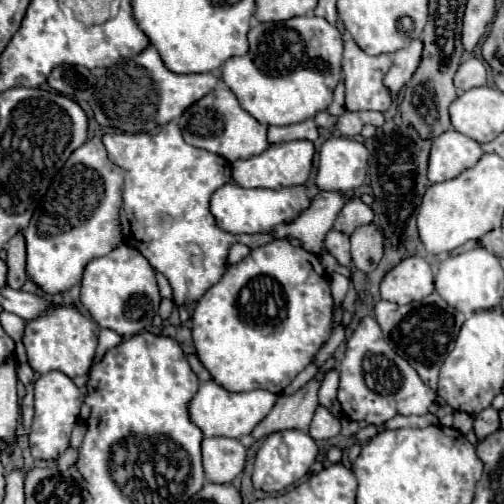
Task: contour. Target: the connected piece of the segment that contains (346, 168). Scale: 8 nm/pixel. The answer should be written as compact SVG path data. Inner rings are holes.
M331 137L319 153L317 185L327 191L351 191L365 179L367 149L351 137Z

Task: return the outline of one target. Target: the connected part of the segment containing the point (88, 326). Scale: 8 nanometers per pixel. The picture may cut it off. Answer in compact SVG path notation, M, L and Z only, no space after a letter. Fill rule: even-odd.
M53 307L47 311L47 315L37 317L27 323L25 327L25 349L29 365L37 373L49 373L49 371L63 371L67 377L85 375L91 367L95 349L97 349L97 333L99 327L95 321L81 315L75 307Z

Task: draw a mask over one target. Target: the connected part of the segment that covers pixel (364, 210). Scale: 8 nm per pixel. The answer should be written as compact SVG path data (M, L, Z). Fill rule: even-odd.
M355 199L343 207L333 227L345 235L351 235L357 227L371 223L371 219L373 219L373 211L361 199Z

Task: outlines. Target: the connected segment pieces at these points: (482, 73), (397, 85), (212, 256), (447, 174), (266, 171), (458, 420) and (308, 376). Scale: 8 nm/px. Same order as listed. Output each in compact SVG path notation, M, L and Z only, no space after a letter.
M469 59L469 61L461 63L461 67L455 75L455 87L461 91L481 87L481 85L485 85L485 81L487 81L487 71L479 59Z
M413 39L409 47L393 53L393 65L391 65L389 73L385 75L385 85L389 87L389 91L393 95L397 95L397 91L411 79L411 75L419 67L421 55L423 55L423 41L421 39Z
M167 123L155 135L107 133L103 143L111 163L127 171L119 215L123 239L127 245L133 245L153 269L167 277L175 305L181 307L197 301L221 279L233 243L255 249L273 239L271 235L231 235L217 227L209 199L219 187L231 181L231 165L215 153L191 147L183 139L177 123Z
M451 129L439 135L431 145L427 177L431 183L449 181L461 171L473 167L481 159L481 155L483 149L477 141Z
M287 141L279 147L271 145L261 155L233 161L233 179L241 187L267 187L267 189L281 189L291 185L303 185L313 167L315 147L311 141Z
M455 413L453 427L455 427L455 429L459 429L461 433L467 433L467 431L473 427L473 419L471 419L467 413Z
M312 361L303 371L301 371L297 377L284 389L285 395L292 395L306 383L308 383L316 374L317 368L315 362Z

